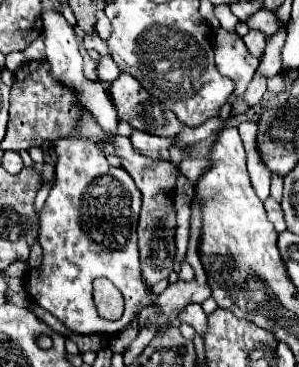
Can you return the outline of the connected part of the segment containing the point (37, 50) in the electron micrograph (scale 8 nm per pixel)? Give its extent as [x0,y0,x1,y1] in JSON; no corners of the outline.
[23,33,46,62]

